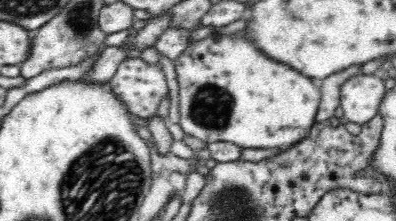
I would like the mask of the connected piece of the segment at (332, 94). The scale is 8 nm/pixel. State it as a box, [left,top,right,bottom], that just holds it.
[314,66,362,125]

